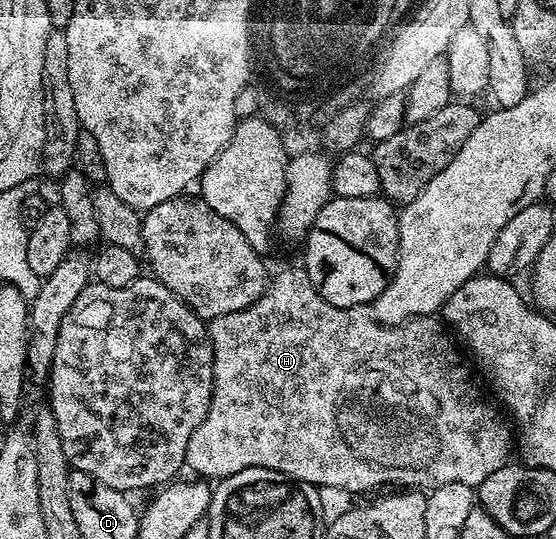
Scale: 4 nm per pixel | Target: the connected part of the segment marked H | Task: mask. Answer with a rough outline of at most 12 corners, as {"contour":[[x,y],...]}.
{"contour":[[306,267],[207,324],[186,467],[477,486],[513,452],[442,319]]}

